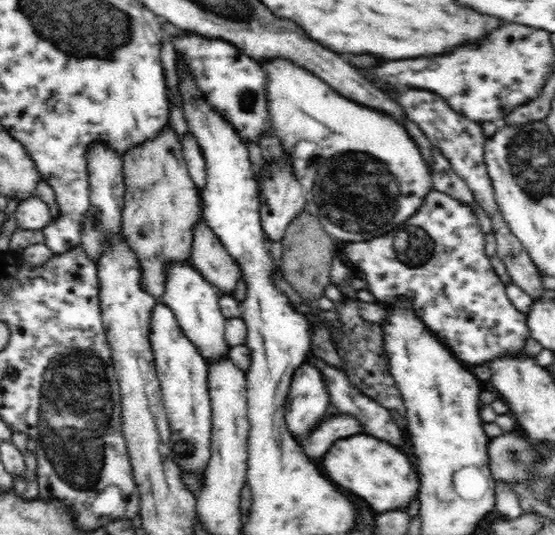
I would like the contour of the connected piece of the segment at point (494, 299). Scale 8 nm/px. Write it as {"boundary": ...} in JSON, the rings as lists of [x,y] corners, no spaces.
{"boundary":[[[432,190],[425,197],[422,208],[410,219],[406,219],[388,233],[368,241],[350,243],[341,252],[344,260],[351,261],[362,271],[361,277],[368,284],[377,303],[392,304],[397,298],[412,302],[412,310],[423,324],[452,351],[452,354],[465,366],[484,365],[496,357],[520,355],[525,349],[531,333],[526,324],[527,317],[516,310],[508,300],[505,284],[495,273],[490,258],[484,251],[484,233],[480,222],[470,205],[456,201],[454,197]]]}

